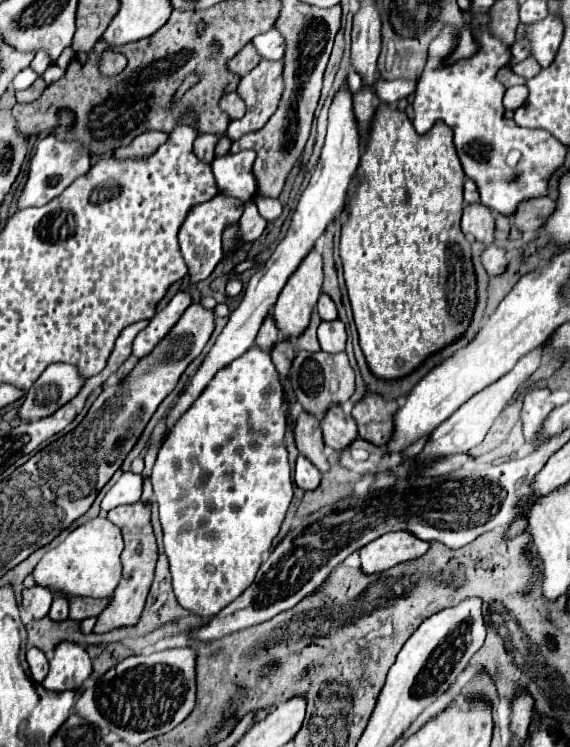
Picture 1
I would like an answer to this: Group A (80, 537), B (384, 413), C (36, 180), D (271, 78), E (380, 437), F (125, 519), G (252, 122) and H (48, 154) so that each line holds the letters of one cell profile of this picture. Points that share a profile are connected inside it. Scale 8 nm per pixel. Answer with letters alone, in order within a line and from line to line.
A
B E
C H
D G
F

